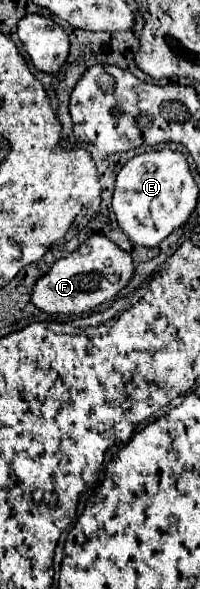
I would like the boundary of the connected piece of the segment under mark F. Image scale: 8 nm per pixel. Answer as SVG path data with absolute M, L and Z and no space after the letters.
M92 235L84 247L88 253L76 249L68 257L62 257L52 263L46 275L42 275L30 295L30 303L48 315L78 315L90 311L106 301L110 301L132 277L134 263L132 257L122 251L104 235Z

